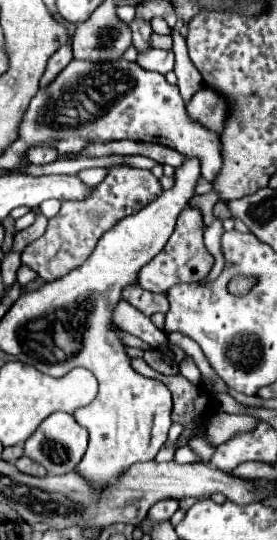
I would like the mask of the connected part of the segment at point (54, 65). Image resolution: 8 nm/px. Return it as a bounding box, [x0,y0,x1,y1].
[41,45,73,89]

